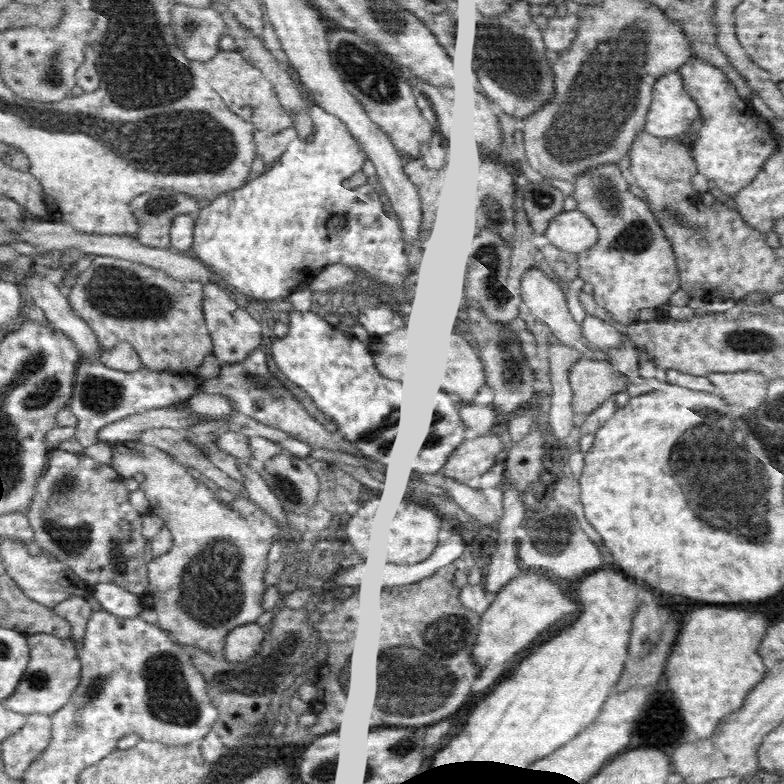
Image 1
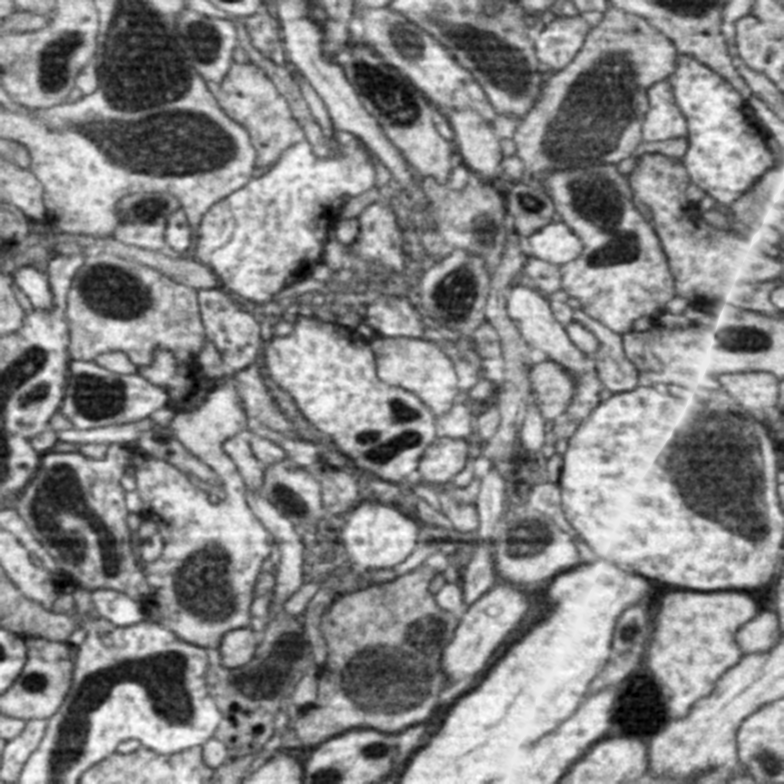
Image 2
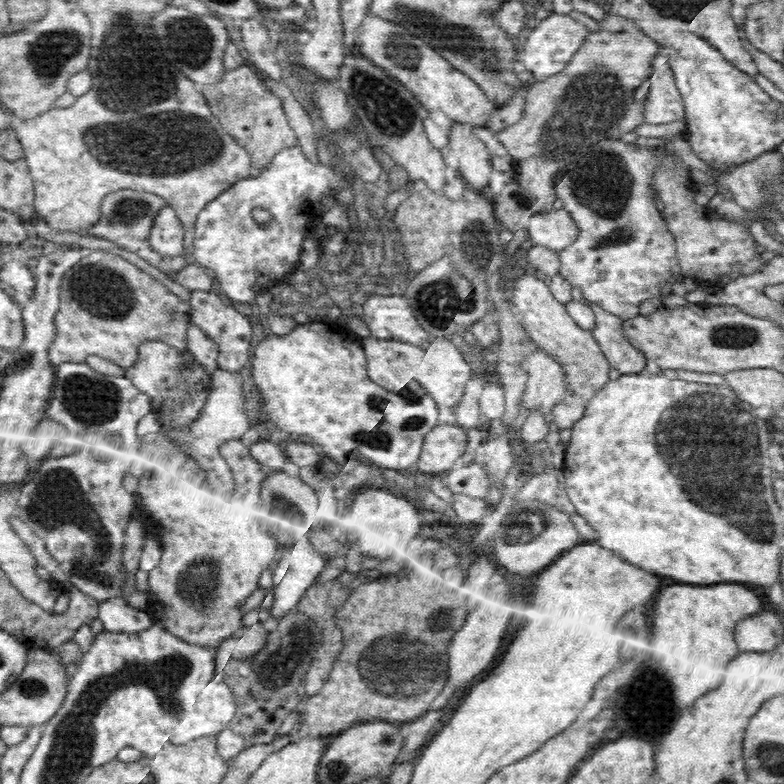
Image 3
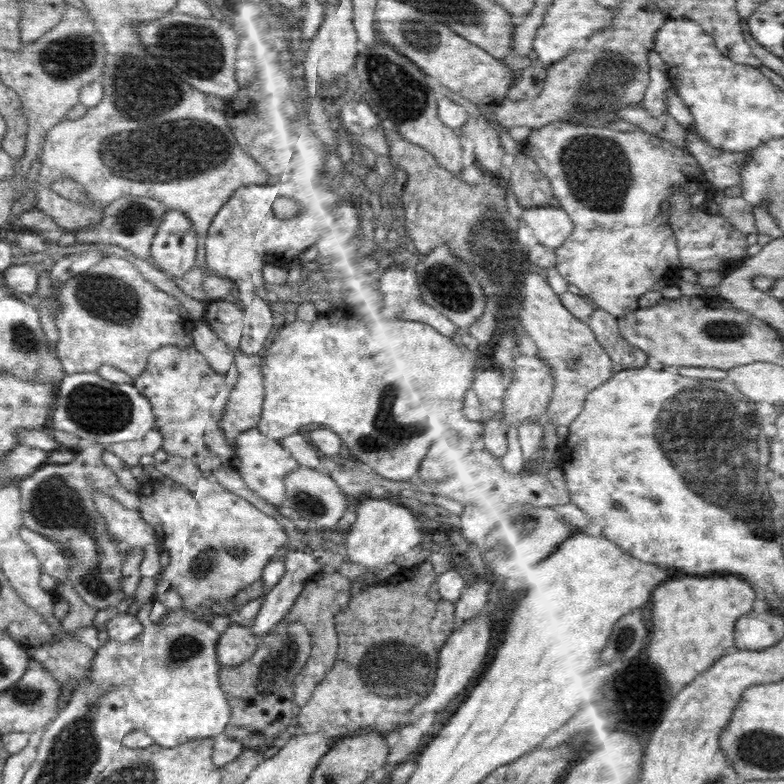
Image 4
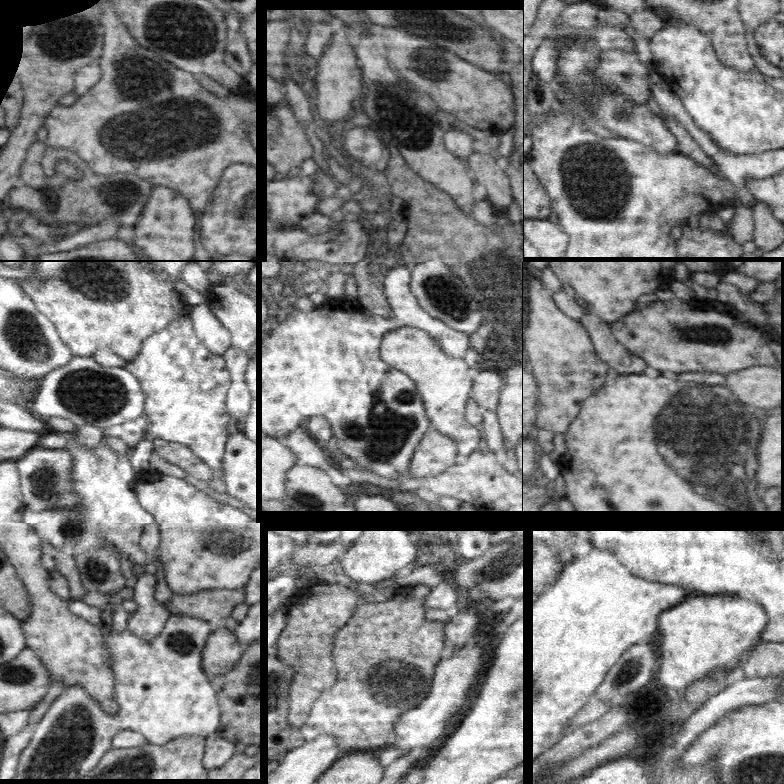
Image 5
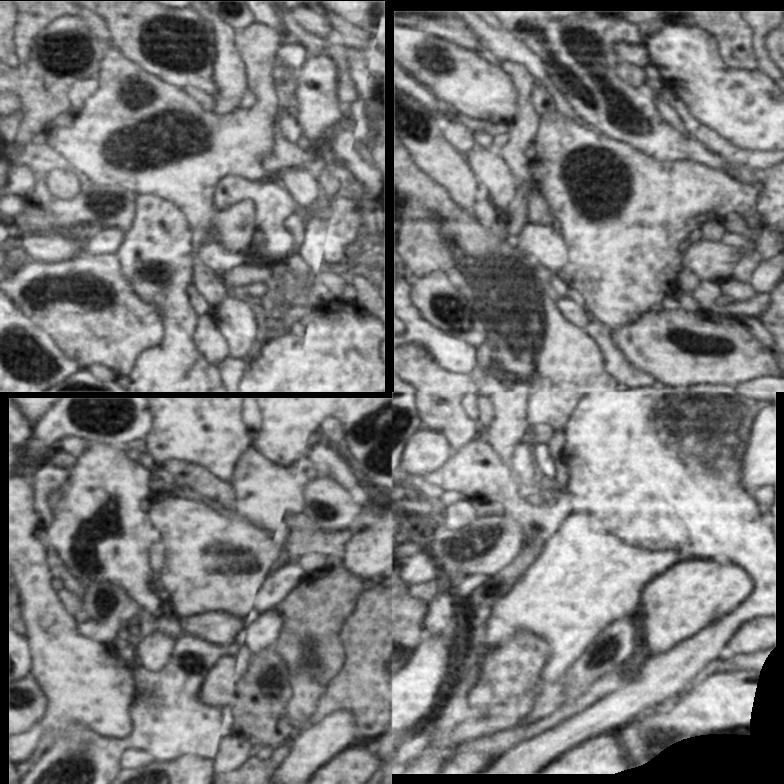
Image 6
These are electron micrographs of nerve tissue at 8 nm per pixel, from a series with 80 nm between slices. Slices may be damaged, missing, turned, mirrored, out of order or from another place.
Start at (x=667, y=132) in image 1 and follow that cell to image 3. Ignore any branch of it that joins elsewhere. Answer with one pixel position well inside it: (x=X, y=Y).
(x=665, y=104)

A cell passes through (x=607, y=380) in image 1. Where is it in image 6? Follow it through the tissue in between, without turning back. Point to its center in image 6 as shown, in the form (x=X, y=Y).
(x=511, y=398)

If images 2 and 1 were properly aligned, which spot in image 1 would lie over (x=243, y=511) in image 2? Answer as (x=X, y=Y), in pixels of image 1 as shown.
(x=249, y=510)

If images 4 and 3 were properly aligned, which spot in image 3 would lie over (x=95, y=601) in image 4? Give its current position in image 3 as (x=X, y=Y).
(x=94, y=596)

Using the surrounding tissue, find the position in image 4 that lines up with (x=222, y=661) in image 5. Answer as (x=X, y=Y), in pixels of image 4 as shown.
(x=230, y=662)

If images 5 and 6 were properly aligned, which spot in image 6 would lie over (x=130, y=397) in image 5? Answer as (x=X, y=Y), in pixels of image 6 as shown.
(x=142, y=413)

